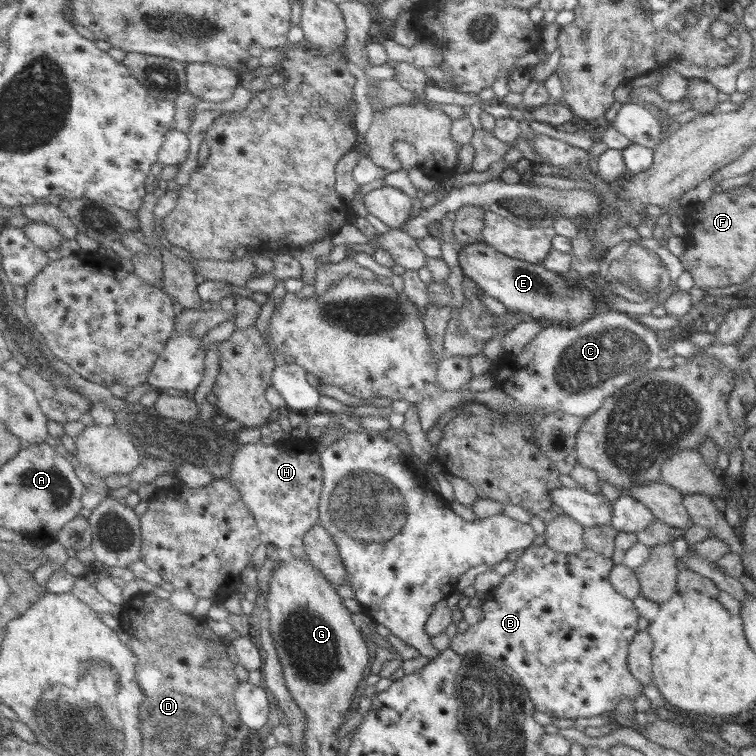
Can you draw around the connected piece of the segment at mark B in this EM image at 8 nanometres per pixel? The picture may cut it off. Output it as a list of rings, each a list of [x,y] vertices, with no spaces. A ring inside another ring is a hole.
[[[547,543],[533,545],[517,560],[515,570],[505,578],[505,582],[489,593],[485,605],[482,606],[485,619],[477,625],[471,626],[466,634],[458,632],[451,642],[451,647],[463,657],[470,654],[481,656],[483,660],[490,661],[491,664],[496,664],[496,666],[514,669],[521,676],[526,688],[531,692],[536,708],[553,718],[578,720],[580,717],[600,716],[605,712],[614,711],[616,705],[623,702],[624,698],[633,699],[642,694],[644,687],[640,681],[632,676],[630,666],[627,664],[627,659],[630,658],[630,644],[635,638],[636,630],[638,630],[636,620],[638,620],[639,612],[636,612],[632,599],[625,597],[611,581],[611,572],[616,565],[613,558],[588,548],[570,554],[558,552]]]

